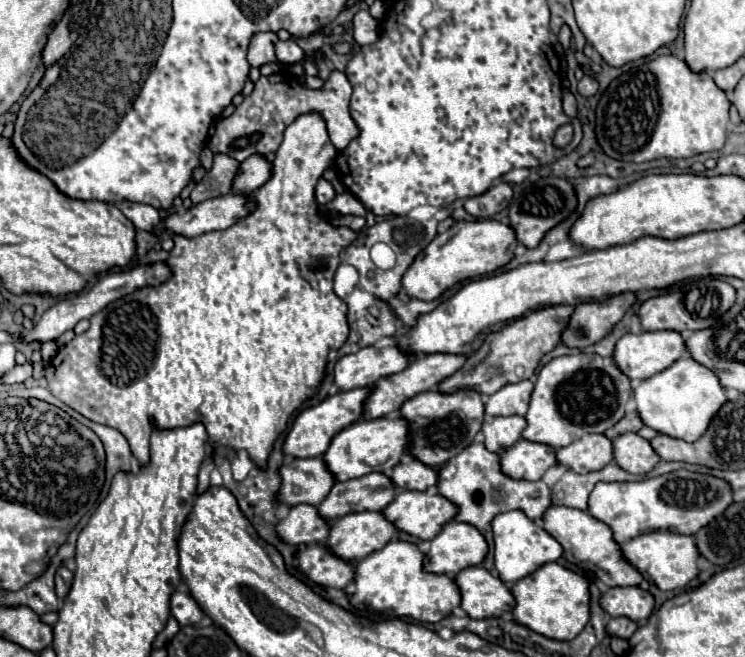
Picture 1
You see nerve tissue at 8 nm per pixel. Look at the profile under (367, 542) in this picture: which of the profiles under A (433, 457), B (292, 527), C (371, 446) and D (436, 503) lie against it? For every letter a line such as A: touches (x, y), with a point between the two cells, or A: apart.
A: apart
B: touches (329, 532)
C: apart
D: touches (391, 521)

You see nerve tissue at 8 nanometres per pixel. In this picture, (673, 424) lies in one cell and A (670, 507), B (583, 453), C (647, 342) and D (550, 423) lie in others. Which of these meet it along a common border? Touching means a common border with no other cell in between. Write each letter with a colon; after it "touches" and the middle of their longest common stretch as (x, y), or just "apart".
A: apart
B: apart
C: touches (665, 369)
D: touches (631, 392)

